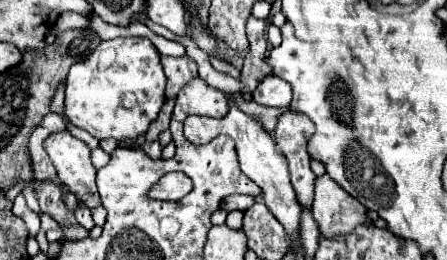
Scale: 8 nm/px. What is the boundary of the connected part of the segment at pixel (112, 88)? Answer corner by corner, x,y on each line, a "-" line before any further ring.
118,37
102,41
92,55
70,67
64,115
72,125
86,129
96,139
132,139
144,135
158,117
166,97
166,75
160,53
144,37

